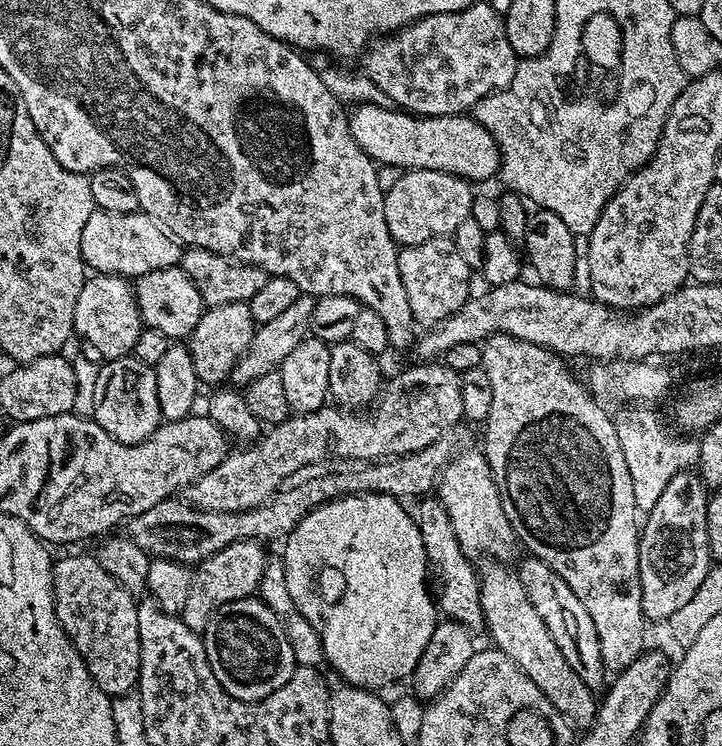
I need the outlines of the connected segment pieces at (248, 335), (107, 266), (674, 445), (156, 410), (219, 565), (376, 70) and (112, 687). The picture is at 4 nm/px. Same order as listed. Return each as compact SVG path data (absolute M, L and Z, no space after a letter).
M230 302L226 306L205 307L202 318L198 318L198 326L194 326L194 330L186 337L190 358L194 358L197 381L201 385L223 385L231 377L238 358L246 354L246 346L250 346L257 327L247 303Z
M97 210L90 214L90 219L82 230L80 253L85 265L93 273L135 278L150 274L150 270L177 267L182 245L175 236L168 235L168 231L153 216L147 216L145 212L110 214Z
M626 406L613 415L615 433L622 446L623 457L630 472L631 486L637 509L647 514L661 498L670 479L688 469L697 467L700 462L701 446L690 436L674 436L663 426L661 420L646 406Z
M134 355L101 363L96 373L94 410L91 419L95 420L98 426L102 426L102 430L106 430L106 434L110 434L110 438L123 444L137 444L150 438L150 434L154 434L154 430L159 428L162 423L160 407L158 406L156 369L146 366L146 362L138 362L138 358Z
M240 540L238 543L231 543L230 546L216 551L195 565L189 596L180 615L181 620L186 622L186 626L199 632L203 631L217 608L227 601L251 596L259 589L261 576L268 561L268 556L264 554L262 548L263 545L259 541Z
M473 2L457 12L443 12L415 20L395 34L373 40L363 53L363 60L363 75L381 88L393 105L417 116L459 116L467 113L482 98L505 88L510 78L514 78L518 63L510 38L506 38L503 15L488 2Z
M95 555L64 556L52 566L52 597L56 607L56 617L70 642L84 659L86 670L94 678L101 690L113 698L127 696L137 687L140 678L140 643L138 642L138 600L133 593L119 584L96 560Z

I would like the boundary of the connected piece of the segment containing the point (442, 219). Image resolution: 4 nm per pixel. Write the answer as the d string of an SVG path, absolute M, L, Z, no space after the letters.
M404 170L384 193L386 226L397 245L409 248L439 236L451 237L461 222L472 215L473 185L460 176L442 170Z

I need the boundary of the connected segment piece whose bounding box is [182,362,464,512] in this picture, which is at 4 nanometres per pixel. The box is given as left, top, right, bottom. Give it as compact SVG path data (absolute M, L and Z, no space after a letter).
M443 362L416 363L420 364L398 373L393 380L383 381L379 397L370 410L345 410L339 406L325 406L317 412L289 415L281 424L271 425L255 442L240 446L237 452L236 449L229 451L226 459L214 466L214 470L202 474L202 478L183 489L183 499L193 508L201 508L207 512L245 512L271 500L289 483L288 475L291 472L296 472L307 464L316 464L327 456L337 456L338 459L344 460L340 462L371 462L405 456L436 443L448 434L444 432L450 431L456 423L464 420L460 373L450 370L450 366Z

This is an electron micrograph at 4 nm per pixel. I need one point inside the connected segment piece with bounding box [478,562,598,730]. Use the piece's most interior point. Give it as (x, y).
(517, 630)

